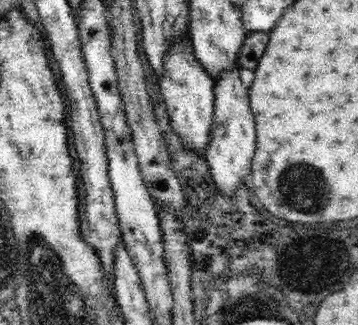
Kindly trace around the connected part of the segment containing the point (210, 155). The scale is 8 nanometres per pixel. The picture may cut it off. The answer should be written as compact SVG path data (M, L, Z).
M240 65L238 68L223 71L215 81L213 122L209 134L209 142L205 151L205 160L220 194L232 195L243 185L243 179L251 173L252 158L256 149L256 127L254 115L250 111L248 87L240 80Z

